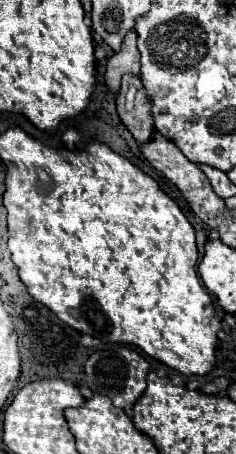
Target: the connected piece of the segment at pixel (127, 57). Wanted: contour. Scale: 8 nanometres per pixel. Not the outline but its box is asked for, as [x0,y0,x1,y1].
[106,31,140,93]

